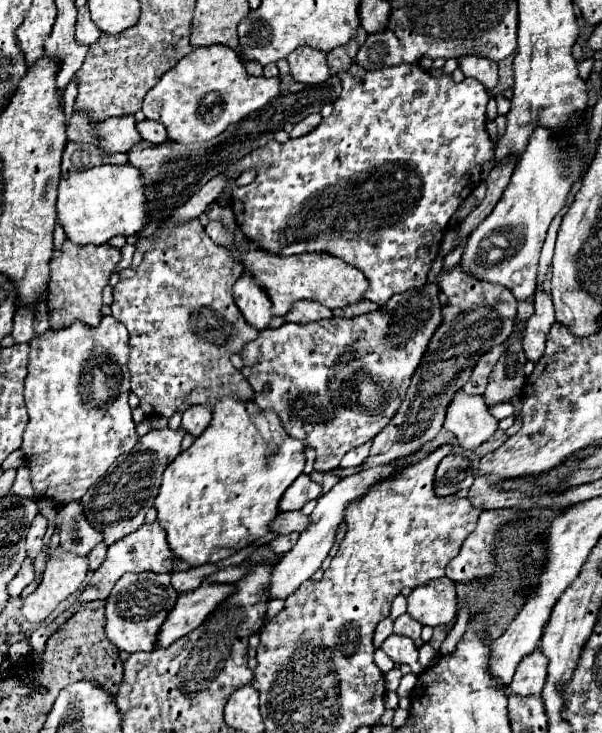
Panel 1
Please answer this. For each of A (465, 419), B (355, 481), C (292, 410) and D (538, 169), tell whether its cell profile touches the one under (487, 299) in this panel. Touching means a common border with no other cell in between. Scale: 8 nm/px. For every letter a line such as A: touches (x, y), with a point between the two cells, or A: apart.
A: touches (447, 407)
B: touches (377, 466)
C: touches (412, 374)
D: touches (489, 282)

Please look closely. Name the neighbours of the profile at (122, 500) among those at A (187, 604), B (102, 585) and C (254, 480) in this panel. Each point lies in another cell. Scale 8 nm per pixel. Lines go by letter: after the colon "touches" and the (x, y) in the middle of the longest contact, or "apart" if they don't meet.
A: apart
B: touches (126, 534)
C: touches (162, 477)

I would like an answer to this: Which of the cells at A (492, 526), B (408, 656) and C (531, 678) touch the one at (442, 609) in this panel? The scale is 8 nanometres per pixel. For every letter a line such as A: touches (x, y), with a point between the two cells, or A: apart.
A: touches (449, 578)
B: apart
C: apart

